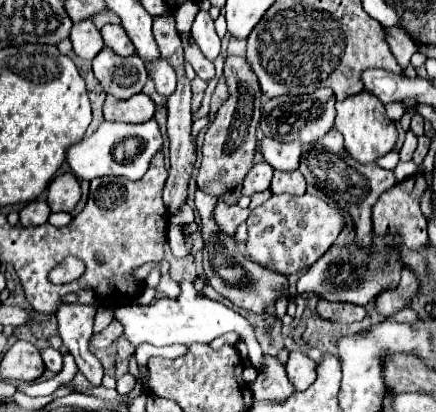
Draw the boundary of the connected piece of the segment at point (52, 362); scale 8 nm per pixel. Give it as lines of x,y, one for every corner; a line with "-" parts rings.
43,349
41,351
41,357
43,357
43,361
45,361
45,365
47,365
47,369
49,371
53,371
53,373
59,373
61,369
63,369
63,357
61,357
61,353
59,351
55,351
55,349

